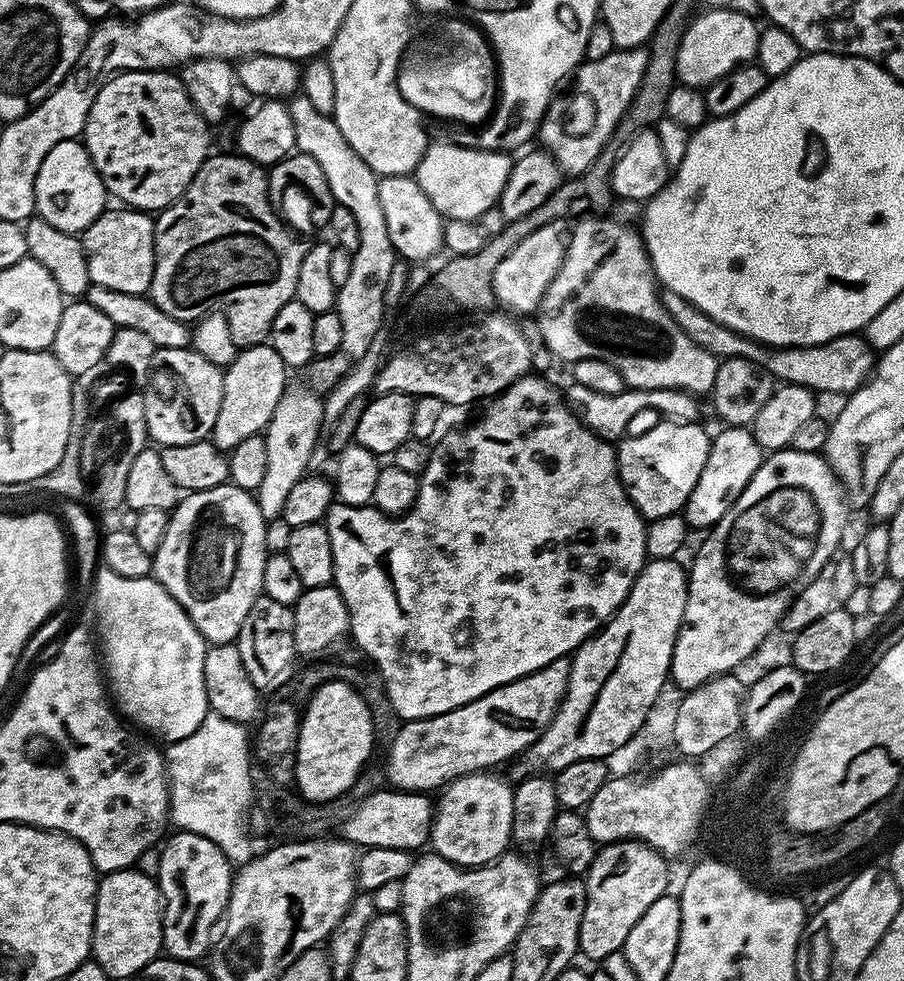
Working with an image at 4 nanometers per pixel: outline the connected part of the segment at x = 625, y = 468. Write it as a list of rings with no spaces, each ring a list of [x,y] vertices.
[[[660,422],[653,428],[645,430],[641,436],[629,435],[619,441],[616,448],[616,467],[620,470],[620,480],[632,504],[641,516],[649,521],[657,520],[663,516],[675,516],[684,507],[690,498],[690,490],[698,486],[698,478],[702,474],[702,466],[706,466],[706,458],[710,454],[712,445],[709,433],[704,433],[696,422]]]

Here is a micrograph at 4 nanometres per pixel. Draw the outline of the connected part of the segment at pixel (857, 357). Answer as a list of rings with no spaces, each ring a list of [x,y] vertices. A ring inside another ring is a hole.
[[[667,290],[661,291],[660,301],[666,308],[666,314],[670,314],[670,318],[674,318],[674,322],[678,322],[678,326],[690,336],[691,341],[698,342],[702,350],[710,350],[710,354],[714,354],[720,360],[730,358],[753,360],[777,381],[810,388],[817,394],[823,394],[823,392],[851,394],[863,386],[874,368],[873,349],[867,339],[860,334],[839,336],[825,344],[815,344],[805,348],[769,348],[763,344],[757,344],[748,336],[722,326],[722,322],[714,322],[710,314],[702,314],[702,310],[698,310],[678,294]]]

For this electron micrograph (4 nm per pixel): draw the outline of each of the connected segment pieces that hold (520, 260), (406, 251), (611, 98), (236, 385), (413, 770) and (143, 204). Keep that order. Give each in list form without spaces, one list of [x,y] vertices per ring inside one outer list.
[[[563,223],[547,224],[538,226],[534,234],[522,238],[502,262],[498,262],[498,270],[494,270],[492,289],[496,295],[496,304],[505,304],[507,311],[512,314],[516,312],[535,313],[540,306],[542,294],[546,292],[546,286],[558,274],[558,270],[564,261],[564,250],[566,247],[566,228]]]
[[[411,175],[382,176],[376,181],[378,202],[382,206],[382,215],[386,218],[386,231],[390,233],[390,242],[397,257],[412,262],[428,262],[436,251],[444,248],[444,226],[438,209],[426,198],[422,186]]]
[[[639,47],[615,49],[604,58],[585,61],[573,73],[568,92],[553,97],[544,112],[537,137],[565,175],[580,175],[593,164],[633,100],[645,74],[647,57],[647,49]]]
[[[265,342],[239,349],[223,373],[222,406],[218,410],[210,439],[220,448],[231,450],[246,438],[259,436],[265,431],[284,388],[290,383],[290,369],[282,362],[282,358],[278,358],[278,350],[274,350],[271,343]]]
[[[563,656],[537,672],[490,690],[474,702],[466,702],[466,706],[458,706],[446,714],[427,716],[421,720],[403,721],[392,740],[392,749],[388,752],[388,780],[392,783],[389,785],[396,790],[428,794],[433,791],[431,788],[443,789],[459,776],[492,770],[495,769],[495,764],[500,764],[511,756],[519,757],[547,730],[556,716],[568,689],[571,669],[569,657]]]
[[[168,70],[122,72],[108,80],[102,90],[98,90],[98,98],[94,98],[94,106],[90,106],[82,143],[109,197],[117,196],[121,205],[133,210],[156,214],[181,196],[196,171],[204,165],[210,152],[208,132],[209,125],[204,123],[198,110],[194,110],[179,75]]]

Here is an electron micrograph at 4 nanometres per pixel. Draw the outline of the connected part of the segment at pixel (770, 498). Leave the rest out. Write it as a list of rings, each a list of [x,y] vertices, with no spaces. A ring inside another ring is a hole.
[[[789,446],[779,452],[773,452],[765,458],[762,466],[758,466],[754,478],[750,478],[746,490],[742,490],[742,494],[734,502],[734,506],[730,506],[730,510],[726,510],[724,517],[705,535],[708,537],[701,542],[692,568],[690,564],[684,621],[678,630],[678,638],[672,655],[671,683],[673,685],[676,683],[680,690],[687,690],[702,686],[707,680],[715,676],[727,676],[735,673],[736,667],[746,658],[750,658],[750,654],[754,654],[754,650],[758,650],[758,646],[771,632],[777,631],[784,612],[792,605],[796,595],[802,590],[806,590],[806,586],[810,586],[810,582],[814,582],[814,578],[823,568],[829,567],[830,561],[840,552],[842,530],[846,530],[846,522],[849,518],[850,505],[848,497],[844,494],[844,487],[840,485],[835,470],[831,468],[827,459],[820,452],[799,452],[797,448]]]

